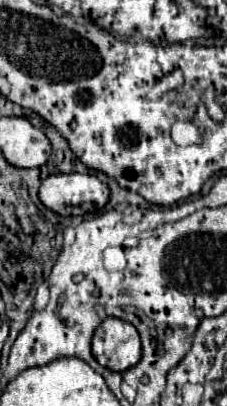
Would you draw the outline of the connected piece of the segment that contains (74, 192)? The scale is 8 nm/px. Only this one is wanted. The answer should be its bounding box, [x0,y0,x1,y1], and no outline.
[39,175,109,217]

